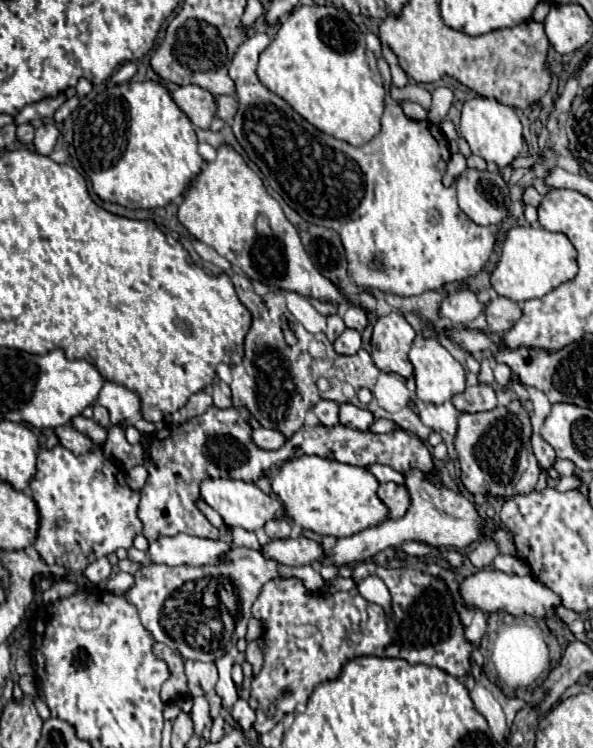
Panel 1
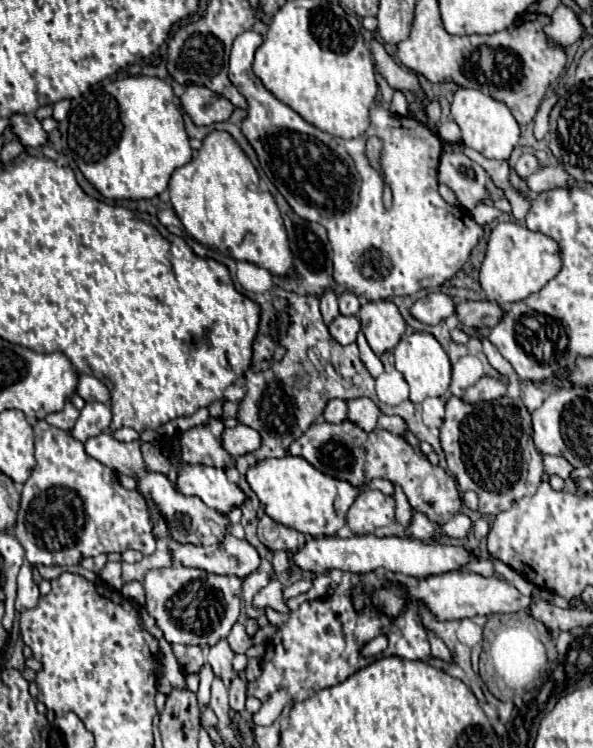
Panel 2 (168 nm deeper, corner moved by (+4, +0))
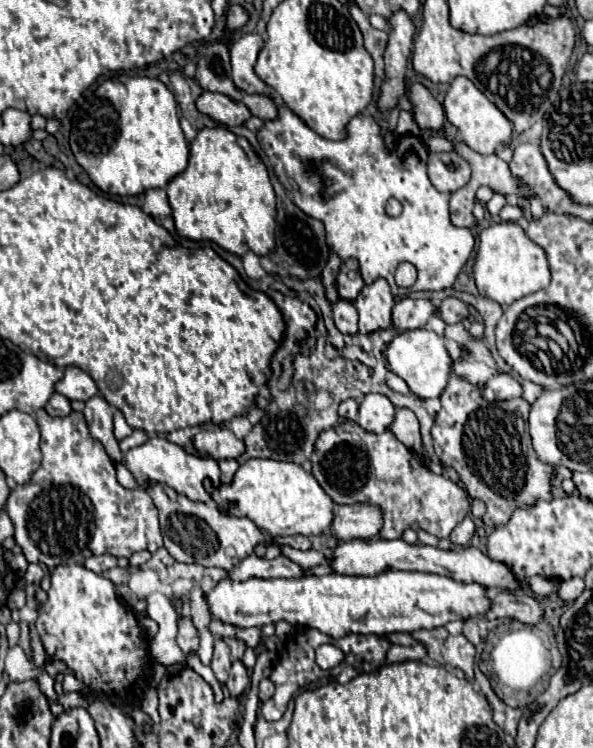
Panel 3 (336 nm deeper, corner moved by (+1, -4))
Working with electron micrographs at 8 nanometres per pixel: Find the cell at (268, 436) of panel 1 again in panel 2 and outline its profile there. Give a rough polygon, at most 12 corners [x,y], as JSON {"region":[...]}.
{"region":[[244,424],[224,428],[222,448],[232,458],[254,452],[260,434]]}

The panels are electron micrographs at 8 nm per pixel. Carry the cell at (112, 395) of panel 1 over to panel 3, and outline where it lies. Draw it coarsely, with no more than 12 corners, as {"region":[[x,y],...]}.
{"region":[[65,368],[55,386],[69,400],[97,396],[97,386],[83,370]]}

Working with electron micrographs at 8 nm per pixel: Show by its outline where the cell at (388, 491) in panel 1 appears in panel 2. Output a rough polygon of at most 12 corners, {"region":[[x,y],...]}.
{"region":[[364,490],[348,510],[354,534],[368,534],[394,520],[394,500]]}

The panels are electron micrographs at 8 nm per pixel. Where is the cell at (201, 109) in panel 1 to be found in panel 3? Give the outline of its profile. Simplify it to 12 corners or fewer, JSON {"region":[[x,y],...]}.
{"region":[[203,92],[197,110],[229,128],[251,118],[243,102]]}

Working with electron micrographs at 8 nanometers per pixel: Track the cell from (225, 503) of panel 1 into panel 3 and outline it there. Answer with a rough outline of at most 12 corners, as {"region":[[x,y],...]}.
{"region":[[167,438],[125,454],[141,486],[163,482],[213,506],[203,480],[221,486],[213,458],[191,456]]}

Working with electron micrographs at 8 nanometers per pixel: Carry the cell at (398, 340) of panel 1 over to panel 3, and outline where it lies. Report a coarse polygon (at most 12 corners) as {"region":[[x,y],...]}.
{"region":[[383,278],[355,300],[359,332],[393,328],[393,294]]}

